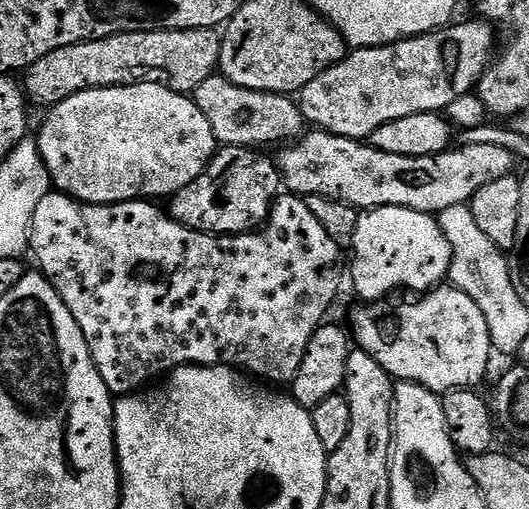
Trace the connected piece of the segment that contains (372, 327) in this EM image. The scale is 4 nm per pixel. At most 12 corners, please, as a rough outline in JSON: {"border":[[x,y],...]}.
{"border":[[454,285],[404,309],[396,339],[353,312],[354,346],[392,380],[478,388],[485,313]]}

